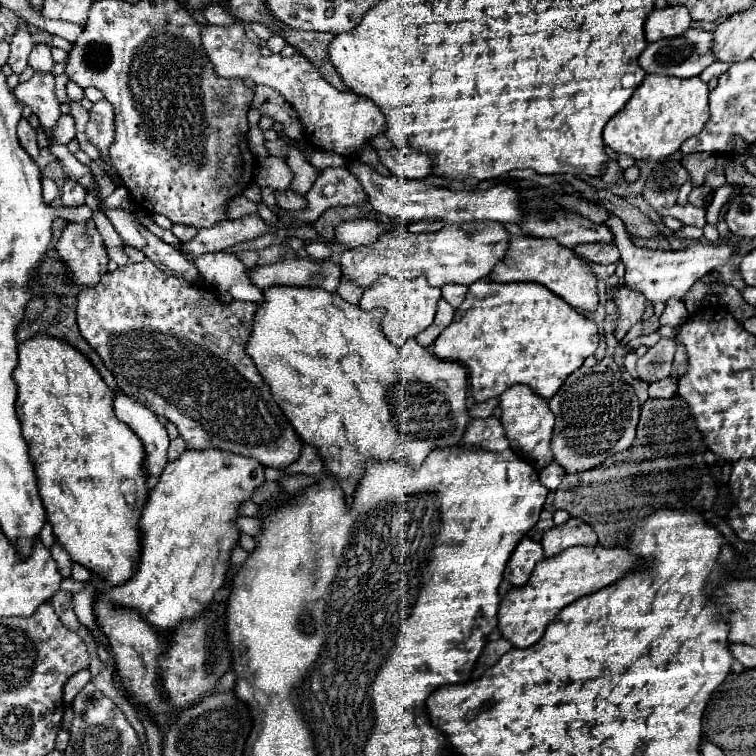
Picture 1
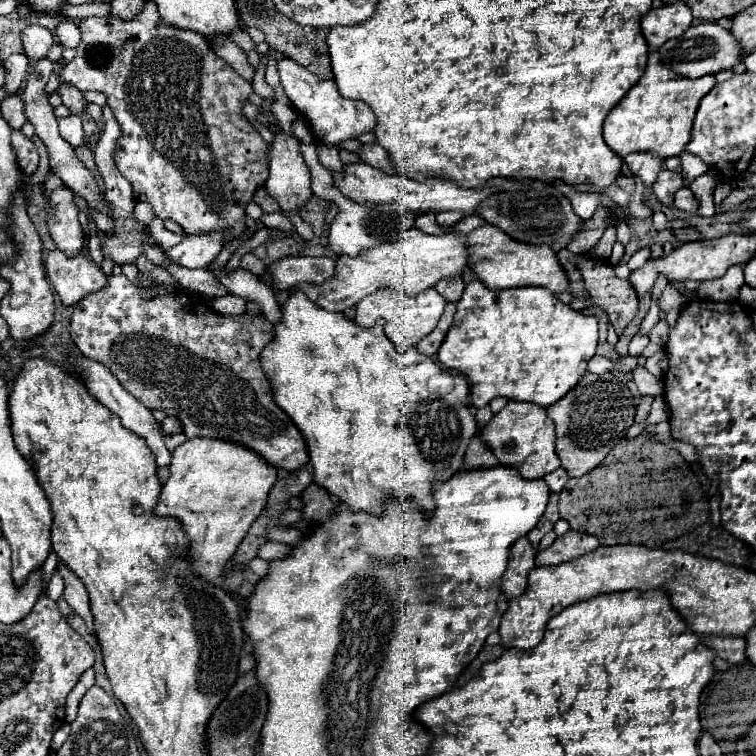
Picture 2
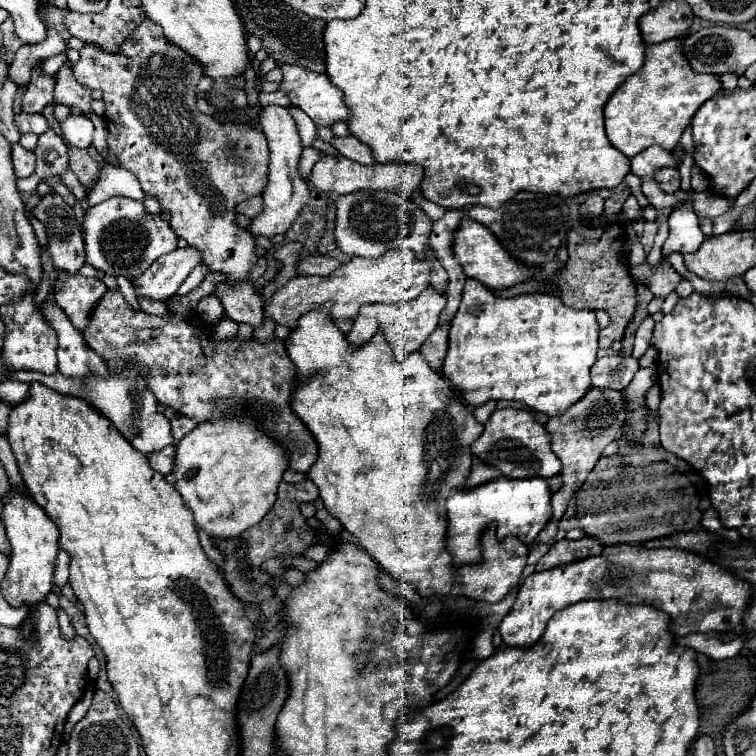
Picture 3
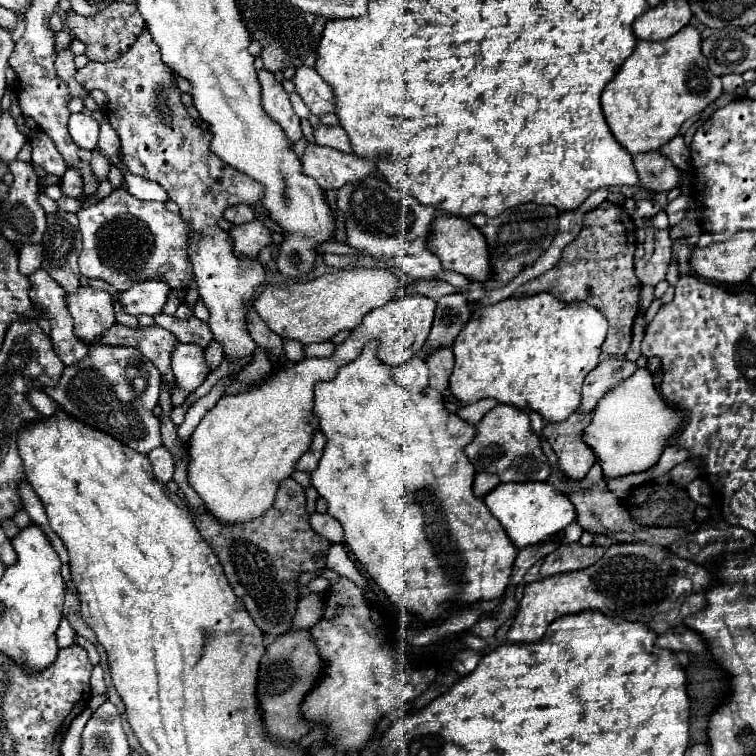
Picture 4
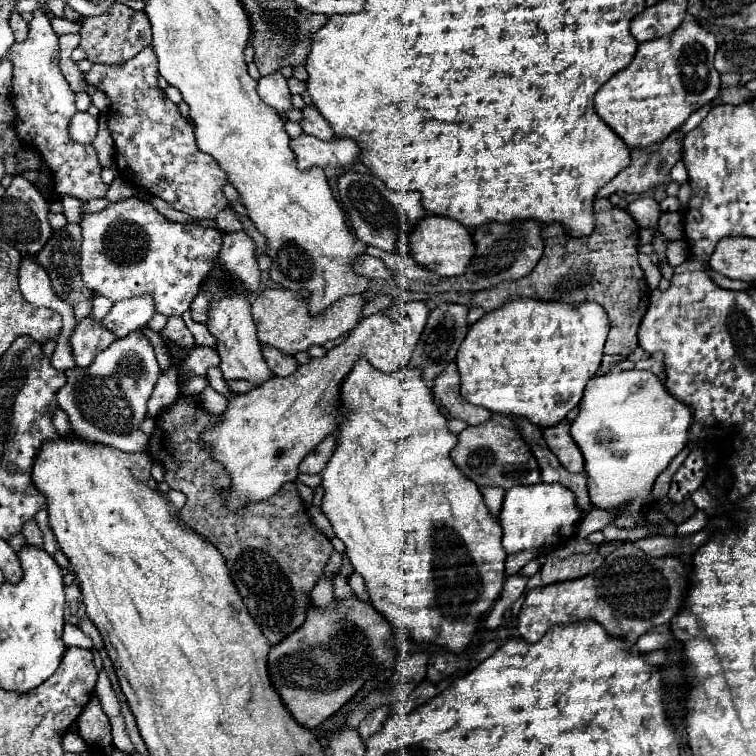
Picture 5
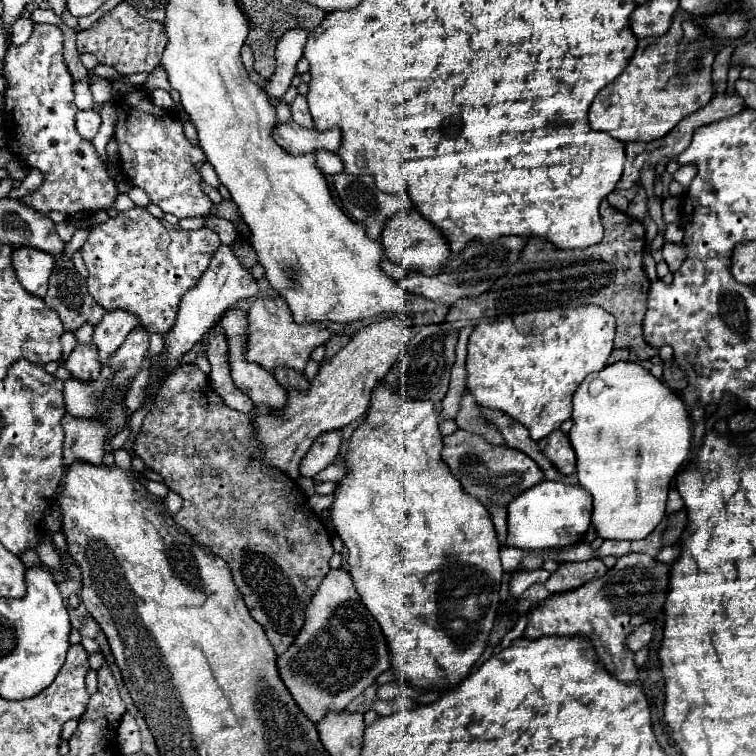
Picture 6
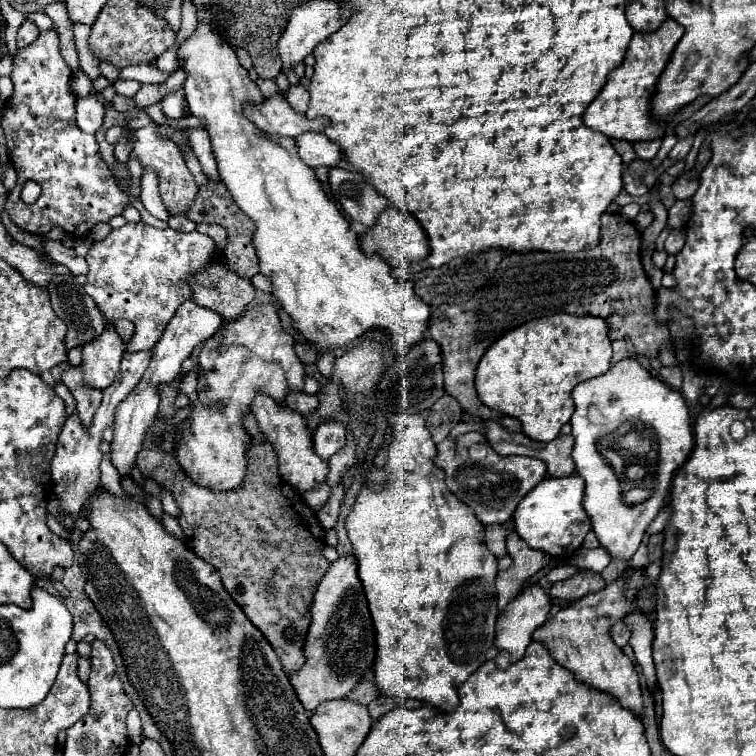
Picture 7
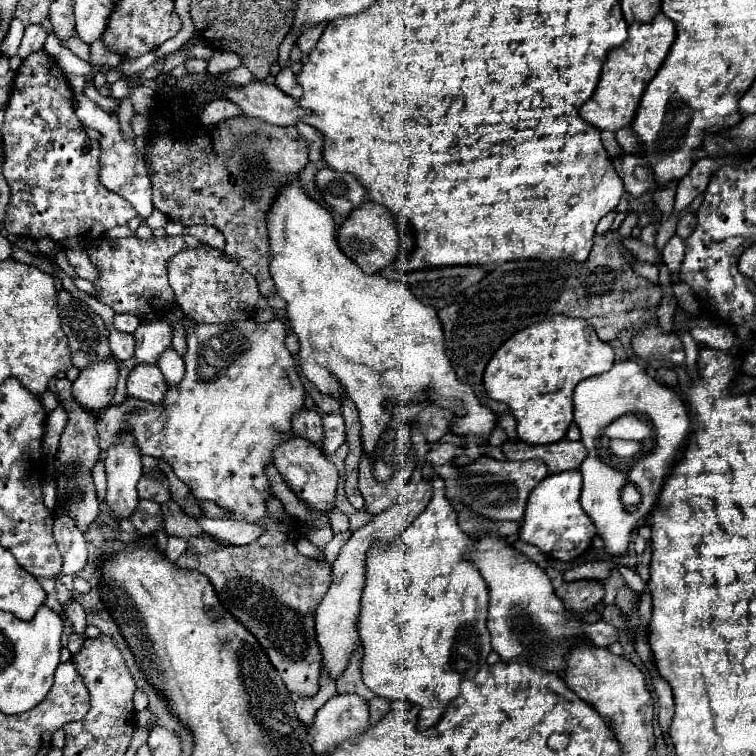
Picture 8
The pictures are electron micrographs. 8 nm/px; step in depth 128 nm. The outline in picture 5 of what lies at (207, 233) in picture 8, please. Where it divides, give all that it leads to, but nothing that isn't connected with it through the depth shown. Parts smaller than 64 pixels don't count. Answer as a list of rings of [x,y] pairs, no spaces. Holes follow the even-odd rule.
[[[230,208],[222,210],[222,212],[216,216],[216,224],[218,224],[218,228],[220,228],[222,232],[238,232],[238,230],[242,230],[242,222],[240,222],[238,214],[236,214],[234,210],[230,210]]]

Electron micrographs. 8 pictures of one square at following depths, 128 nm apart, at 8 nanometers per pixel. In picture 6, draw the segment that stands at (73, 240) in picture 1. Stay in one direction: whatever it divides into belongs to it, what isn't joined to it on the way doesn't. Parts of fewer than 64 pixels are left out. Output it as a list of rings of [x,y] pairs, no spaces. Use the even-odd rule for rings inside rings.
[[[76,344],[72,354],[66,358],[64,366],[78,380],[92,380],[100,374],[98,354],[94,352],[94,344]]]

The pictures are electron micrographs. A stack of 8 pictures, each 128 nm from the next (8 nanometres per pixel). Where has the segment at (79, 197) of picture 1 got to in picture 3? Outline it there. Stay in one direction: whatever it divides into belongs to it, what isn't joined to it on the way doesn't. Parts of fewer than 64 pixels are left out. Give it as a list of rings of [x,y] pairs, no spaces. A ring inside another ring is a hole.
[[[56,192],[40,198],[34,216],[44,222],[48,234],[48,248],[56,270],[78,272],[84,264],[84,240],[76,222],[74,208]]]

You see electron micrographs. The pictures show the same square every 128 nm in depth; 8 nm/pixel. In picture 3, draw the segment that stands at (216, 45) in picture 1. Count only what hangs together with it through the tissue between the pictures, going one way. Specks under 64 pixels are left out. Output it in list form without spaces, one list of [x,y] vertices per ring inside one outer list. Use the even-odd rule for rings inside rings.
[[[284,64],[282,68],[282,82],[280,82],[280,90],[284,90],[292,102],[292,106],[302,108],[316,126],[328,126],[332,128],[336,122],[348,122],[350,120],[350,110],[346,108],[344,100],[342,100],[342,92],[330,82],[330,78],[326,74],[316,74],[308,68],[302,66],[292,66],[292,64]]]

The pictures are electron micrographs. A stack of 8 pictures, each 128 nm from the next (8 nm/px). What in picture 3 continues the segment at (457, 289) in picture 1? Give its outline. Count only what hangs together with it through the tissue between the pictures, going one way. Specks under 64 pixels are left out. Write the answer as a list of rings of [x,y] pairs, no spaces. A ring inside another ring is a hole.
[[[436,264],[432,274],[430,274],[430,286],[434,290],[438,290],[438,292],[444,292],[448,288],[448,274],[446,274],[446,270],[440,264]]]

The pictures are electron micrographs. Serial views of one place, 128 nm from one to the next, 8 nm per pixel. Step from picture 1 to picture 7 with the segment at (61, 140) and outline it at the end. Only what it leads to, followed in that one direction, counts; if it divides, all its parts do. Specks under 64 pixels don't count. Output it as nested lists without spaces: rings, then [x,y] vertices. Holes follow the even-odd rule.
[[[94,96],[76,100],[76,126],[82,132],[94,134],[102,126],[102,120],[104,120],[104,106],[100,100],[96,100]]]

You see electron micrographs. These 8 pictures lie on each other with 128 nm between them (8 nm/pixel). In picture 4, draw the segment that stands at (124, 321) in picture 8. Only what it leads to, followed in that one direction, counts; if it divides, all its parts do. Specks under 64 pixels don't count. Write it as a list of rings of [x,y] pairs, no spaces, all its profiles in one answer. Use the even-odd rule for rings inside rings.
[[[92,344],[90,346],[90,356],[86,356],[82,362],[66,366],[62,372],[60,382],[54,388],[44,388],[44,392],[54,398],[58,406],[62,406],[68,414],[74,418],[114,436],[116,440],[124,442],[132,450],[140,454],[148,454],[154,448],[162,446],[162,434],[160,434],[160,420],[154,416],[154,406],[158,404],[160,396],[160,372],[158,368],[144,358],[136,348],[126,348],[126,346],[108,346],[108,344]]]

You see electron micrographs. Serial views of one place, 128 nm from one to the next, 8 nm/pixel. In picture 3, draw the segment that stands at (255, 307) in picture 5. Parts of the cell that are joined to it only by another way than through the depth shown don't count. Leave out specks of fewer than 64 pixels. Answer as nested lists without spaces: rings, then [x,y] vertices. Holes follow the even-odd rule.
[[[404,248],[390,250],[378,258],[352,258],[340,264],[340,268],[326,278],[324,276],[294,276],[292,280],[288,280],[286,286],[274,292],[270,304],[266,304],[266,314],[278,324],[294,328],[302,314],[330,302],[332,320],[356,318],[358,308],[362,304],[374,304],[374,302],[394,304],[394,302],[406,302],[406,300],[418,298],[420,292],[428,288],[428,278],[434,264],[436,264],[436,256],[432,248],[426,250],[424,258],[418,258],[414,256],[414,252]]]

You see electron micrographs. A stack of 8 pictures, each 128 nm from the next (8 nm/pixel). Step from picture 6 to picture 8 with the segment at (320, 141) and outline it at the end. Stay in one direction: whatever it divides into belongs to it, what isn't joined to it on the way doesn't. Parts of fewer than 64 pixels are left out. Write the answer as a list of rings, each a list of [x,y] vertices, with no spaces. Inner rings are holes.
[[[258,80],[242,88],[226,88],[226,98],[236,102],[246,116],[274,126],[296,126],[304,116],[294,98]]]

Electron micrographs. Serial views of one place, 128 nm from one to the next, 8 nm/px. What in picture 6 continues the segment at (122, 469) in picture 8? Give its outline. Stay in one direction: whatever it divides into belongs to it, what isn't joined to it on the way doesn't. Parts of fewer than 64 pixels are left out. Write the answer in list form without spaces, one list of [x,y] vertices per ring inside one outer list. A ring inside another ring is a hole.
[[[222,244],[218,248],[218,252],[214,254],[214,260],[210,262],[210,268],[202,274],[202,280],[198,280],[198,284],[194,288],[190,288],[190,292],[186,292],[186,296],[182,298],[180,310],[178,310],[178,318],[174,328],[166,334],[164,338],[164,346],[166,346],[166,360],[164,360],[164,374],[172,372],[178,366],[178,360],[210,330],[214,328],[214,324],[218,322],[218,318],[222,316],[222,312],[226,312],[230,306],[234,306],[238,300],[244,298],[252,298],[258,294],[258,280],[254,278],[254,274],[250,270],[246,270],[246,266],[238,260],[238,256],[234,254],[232,246]]]

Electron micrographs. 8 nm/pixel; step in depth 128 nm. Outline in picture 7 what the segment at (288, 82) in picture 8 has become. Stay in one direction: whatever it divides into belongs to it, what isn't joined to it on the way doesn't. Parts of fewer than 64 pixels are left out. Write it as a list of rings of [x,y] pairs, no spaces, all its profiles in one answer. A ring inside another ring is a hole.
[[[301,84],[290,86],[286,94],[286,100],[295,111],[305,114],[309,104],[309,93]]]

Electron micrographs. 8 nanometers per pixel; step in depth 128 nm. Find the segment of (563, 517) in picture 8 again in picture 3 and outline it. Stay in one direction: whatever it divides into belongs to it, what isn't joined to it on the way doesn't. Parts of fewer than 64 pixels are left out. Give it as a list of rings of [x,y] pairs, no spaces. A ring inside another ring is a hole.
[[[500,476],[498,480],[490,480],[490,484],[480,484],[478,488],[462,488],[454,490],[446,500],[446,516],[448,516],[448,540],[446,548],[456,562],[456,572],[470,564],[482,564],[482,534],[490,524],[496,524],[496,536],[502,542],[506,536],[516,536],[524,544],[532,544],[544,524],[552,516],[550,506],[550,486],[546,478],[526,478],[526,480],[510,480]]]

